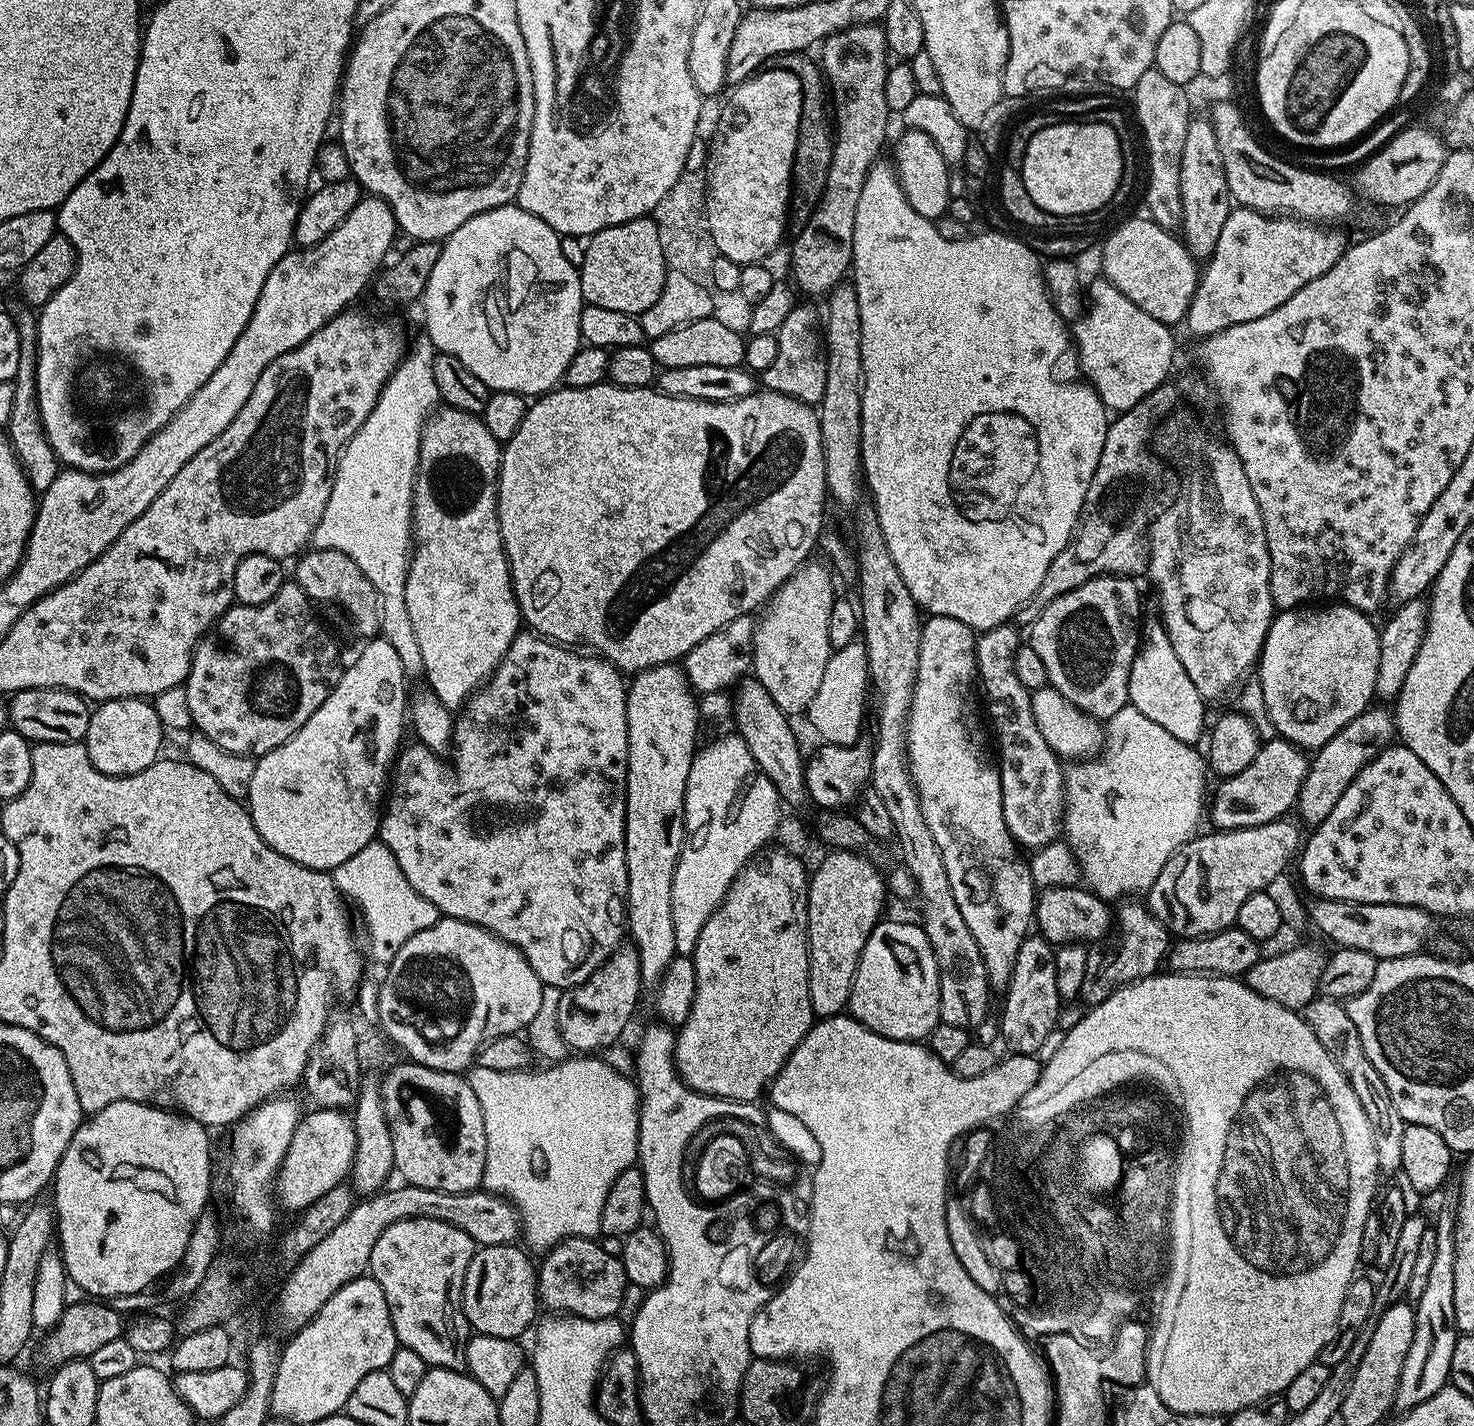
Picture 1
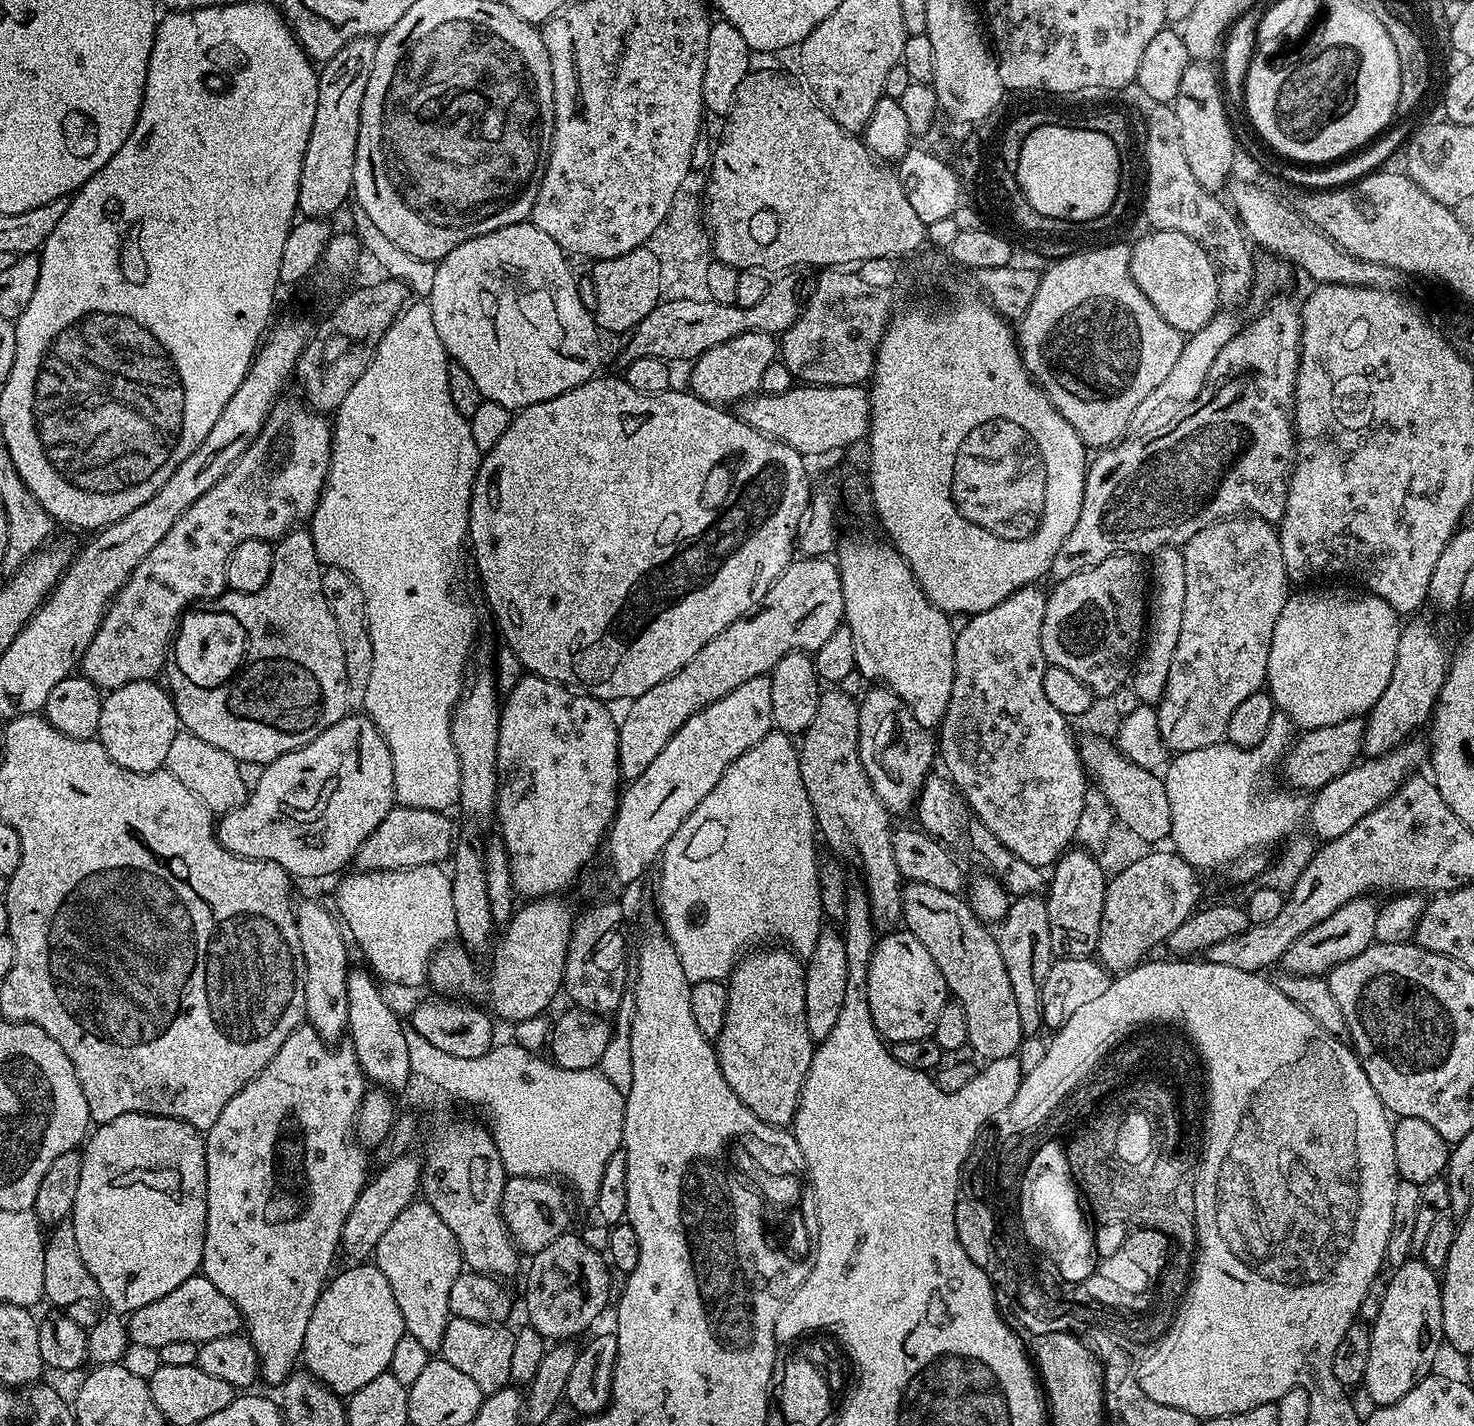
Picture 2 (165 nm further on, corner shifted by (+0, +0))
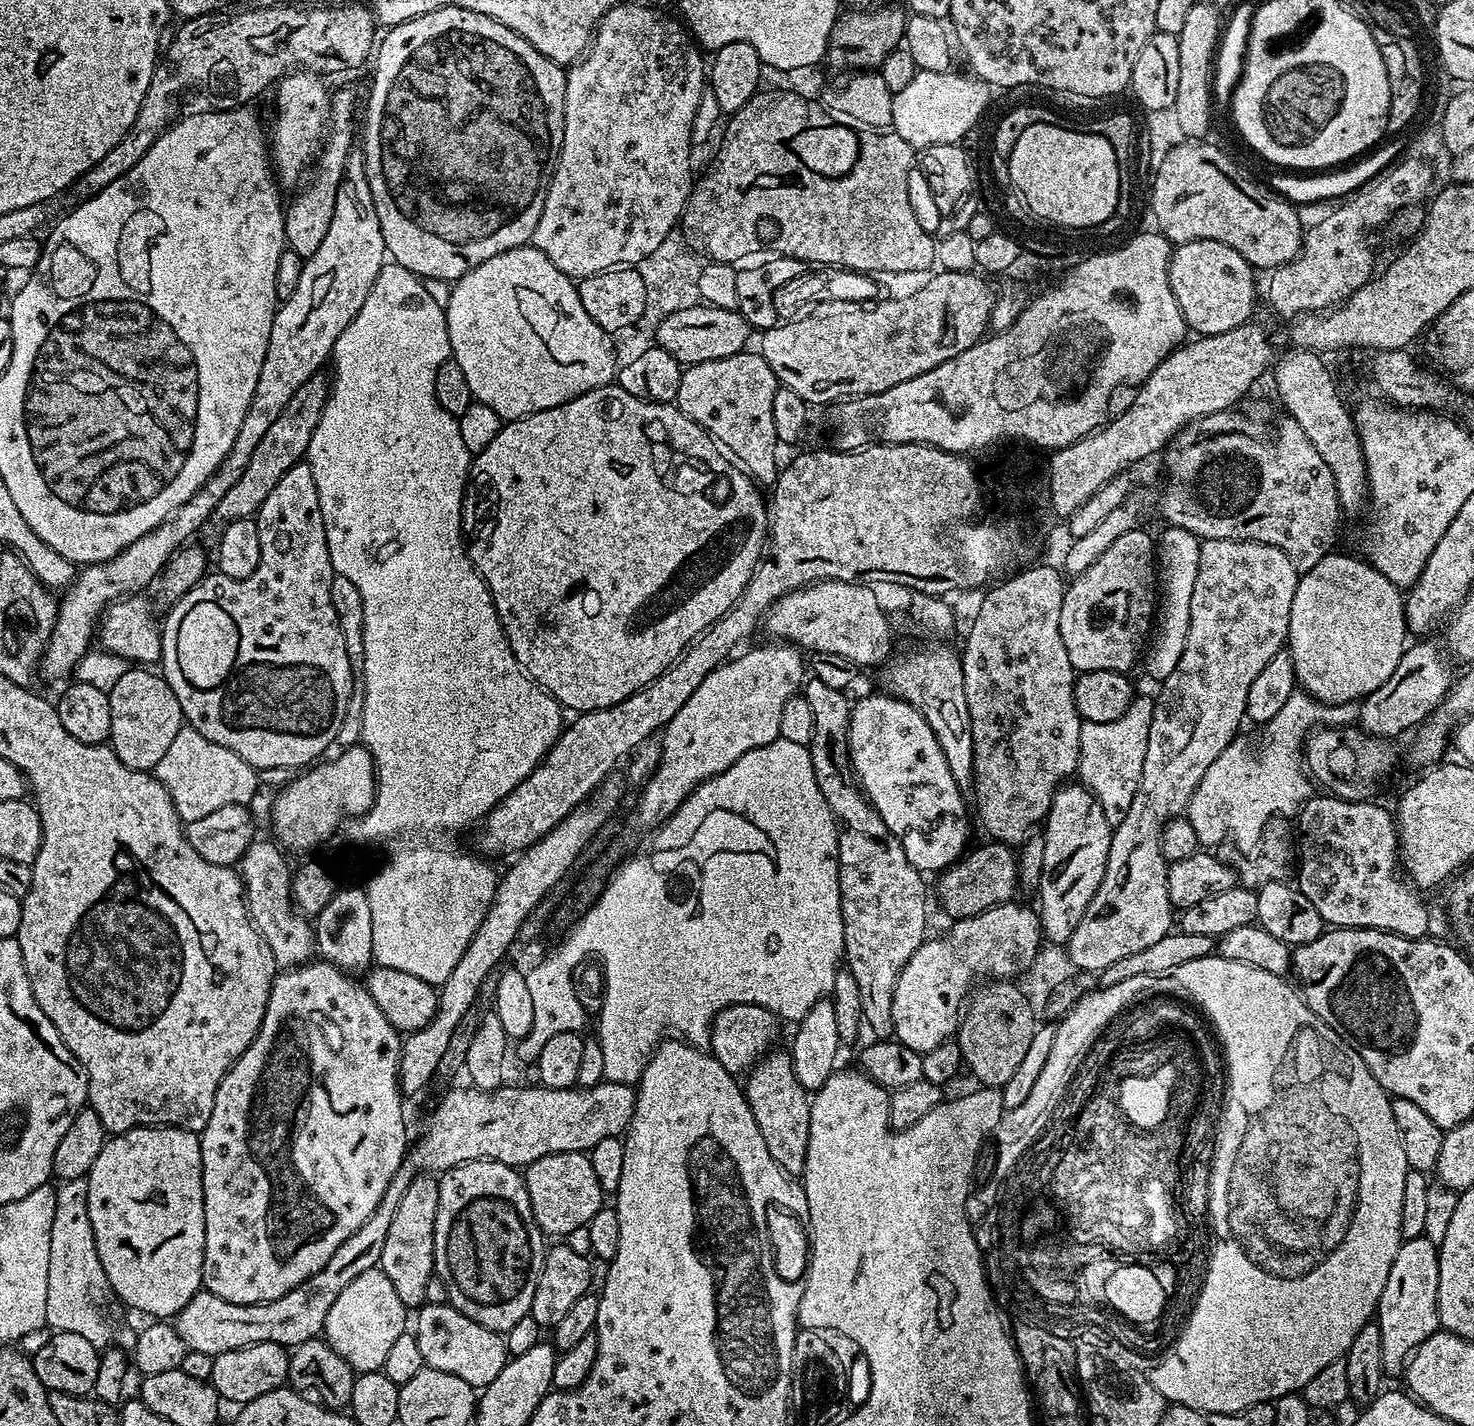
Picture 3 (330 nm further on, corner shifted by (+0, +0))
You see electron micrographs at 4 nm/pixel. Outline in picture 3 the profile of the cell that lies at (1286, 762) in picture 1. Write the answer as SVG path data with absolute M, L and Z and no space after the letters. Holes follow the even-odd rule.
M1412 642L1405 647L1398 666L1394 666L1394 674L1390 674L1378 690L1364 697L1359 705L1359 727L1370 735L1393 738L1403 732L1411 733L1436 711L1444 695L1452 688L1454 672L1452 674L1448 669L1445 653L1441 649L1440 653L1432 644L1420 643L1424 642Z

